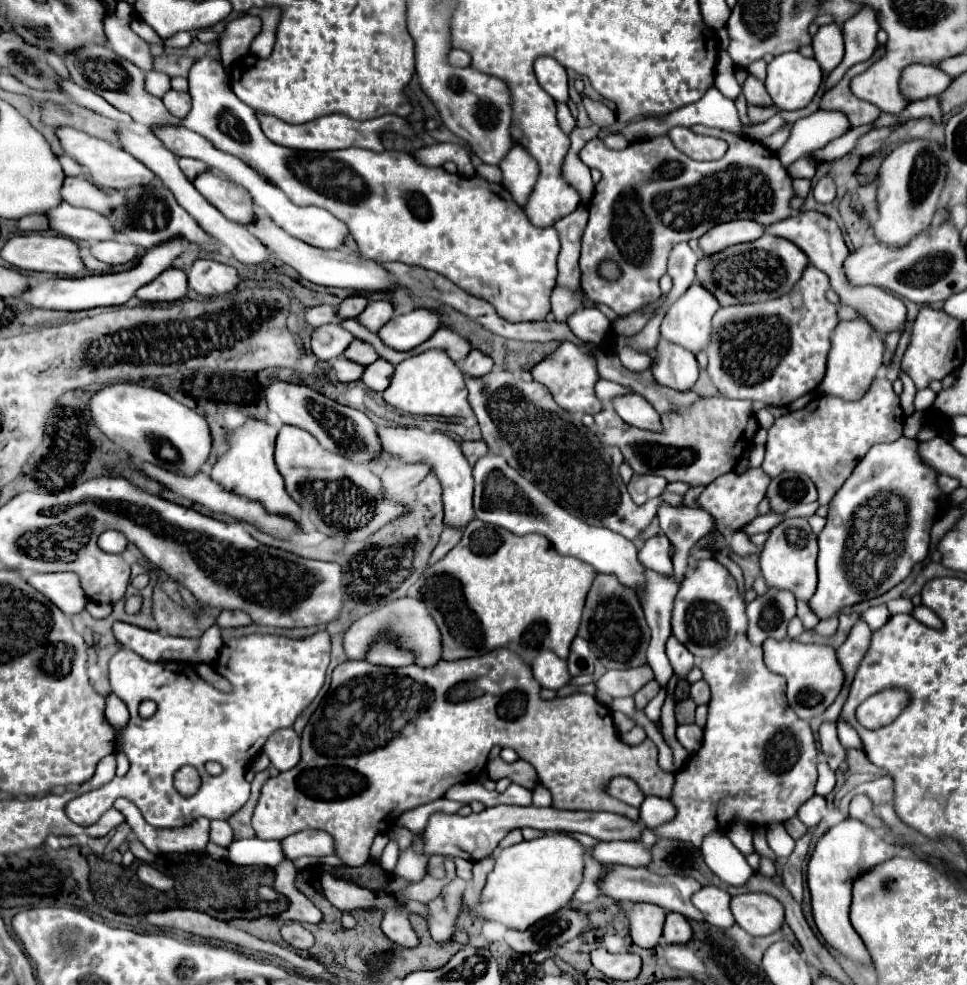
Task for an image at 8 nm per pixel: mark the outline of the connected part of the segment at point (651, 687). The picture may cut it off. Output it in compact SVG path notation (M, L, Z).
M652 681L652 683L644 685L644 687L638 691L638 695L634 695L636 709L638 709L638 711L642 711L642 709L646 707L646 703L648 703L652 697L656 697L656 695L658 695L658 691L660 691L660 685L658 685L656 681Z

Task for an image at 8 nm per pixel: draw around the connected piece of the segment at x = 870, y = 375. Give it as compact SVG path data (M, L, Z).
M862 317L854 321L842 321L832 333L832 349L828 355L826 377L818 385L816 395L834 395L846 401L860 399L870 389L878 369L882 367L882 357L884 341L878 335L878 331L872 325L868 325L868 321L864 321Z

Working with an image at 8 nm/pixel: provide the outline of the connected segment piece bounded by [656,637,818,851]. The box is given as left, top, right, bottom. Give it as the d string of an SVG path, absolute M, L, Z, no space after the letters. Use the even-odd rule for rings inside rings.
M744 637L738 641L740 643L732 643L724 647L724 651L718 651L712 659L704 659L700 663L704 679L712 689L712 699L708 703L708 723L704 727L704 743L676 773L670 795L670 801L676 807L674 819L656 827L658 837L690 843L698 851L706 835L714 831L726 831L726 827L734 821L742 821L750 827L786 823L796 815L800 805L814 795L814 785L818 779L816 741L808 721L800 721L798 715L788 707L786 679L768 671L762 661L762 647L752 647L752 643Z

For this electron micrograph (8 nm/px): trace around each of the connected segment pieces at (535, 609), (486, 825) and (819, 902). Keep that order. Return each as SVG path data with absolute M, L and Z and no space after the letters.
M474 519L466 527L462 541L444 559L430 565L424 575L408 589L408 595L424 601L432 611L432 617L436 619L442 633L442 657L446 661L476 657L496 647L508 647L516 651L526 663L532 663L532 659L544 647L556 651L556 655L562 659L568 657L570 643L580 627L586 595L596 575L598 573L594 567L556 553L550 541L540 533L520 537L502 527Z
M496 805L490 809L484 809L482 813L472 813L468 817L462 815L446 815L436 813L430 817L430 823L426 827L424 835L424 853L430 855L452 855L462 857L468 861L480 861L484 857L490 857L498 843L514 829L534 827L540 831L568 831L568 833L586 833L590 837L596 837L600 841L640 841L642 831L646 825L638 819L632 821L618 813L608 811L560 811L554 807L518 807L518 805Z
M844 819L842 823L834 825L832 829L828 829L820 841L816 843L816 849L810 857L808 863L808 887L812 893L812 911L814 911L814 921L816 927L822 935L822 939L834 947L836 951L840 951L844 957L848 957L850 961L862 963L862 965L872 965L872 957L866 949L866 945L862 945L860 935L854 931L852 923L850 923L850 903L852 903L852 883L866 871L870 871L872 867L892 859L896 855L898 847L886 843L876 831L874 827L858 821L858 819Z

